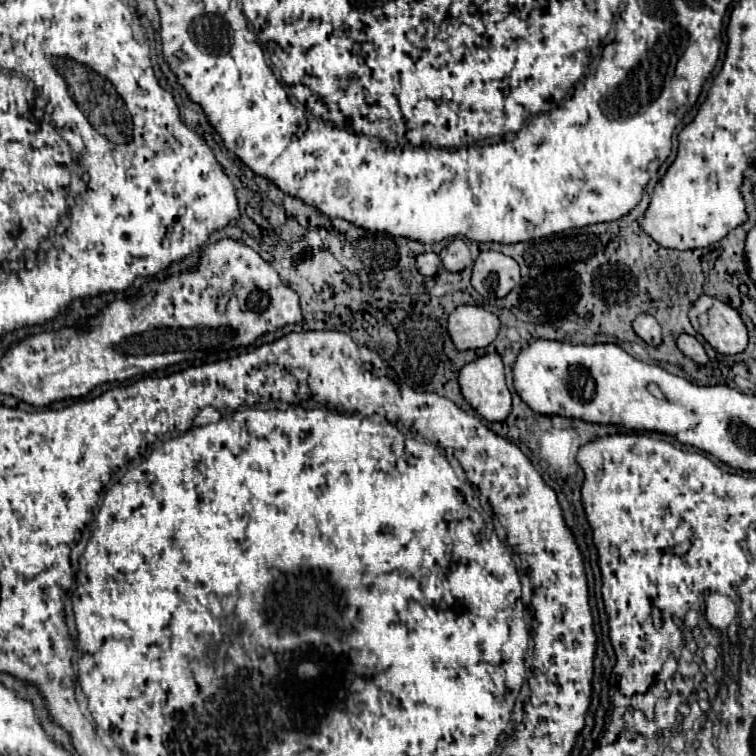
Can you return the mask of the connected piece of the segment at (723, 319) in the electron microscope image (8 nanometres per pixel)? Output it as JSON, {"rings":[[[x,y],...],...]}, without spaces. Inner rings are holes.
{"rings":[[[704,294],[694,302],[690,322],[720,354],[738,354],[748,344],[748,330],[738,310],[714,296]]]}

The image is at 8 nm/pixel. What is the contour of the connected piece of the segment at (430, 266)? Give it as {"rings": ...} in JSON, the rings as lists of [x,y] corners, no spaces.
{"rings":[[[424,252],[416,258],[416,266],[422,276],[434,276],[440,266],[440,256],[436,252]]]}

